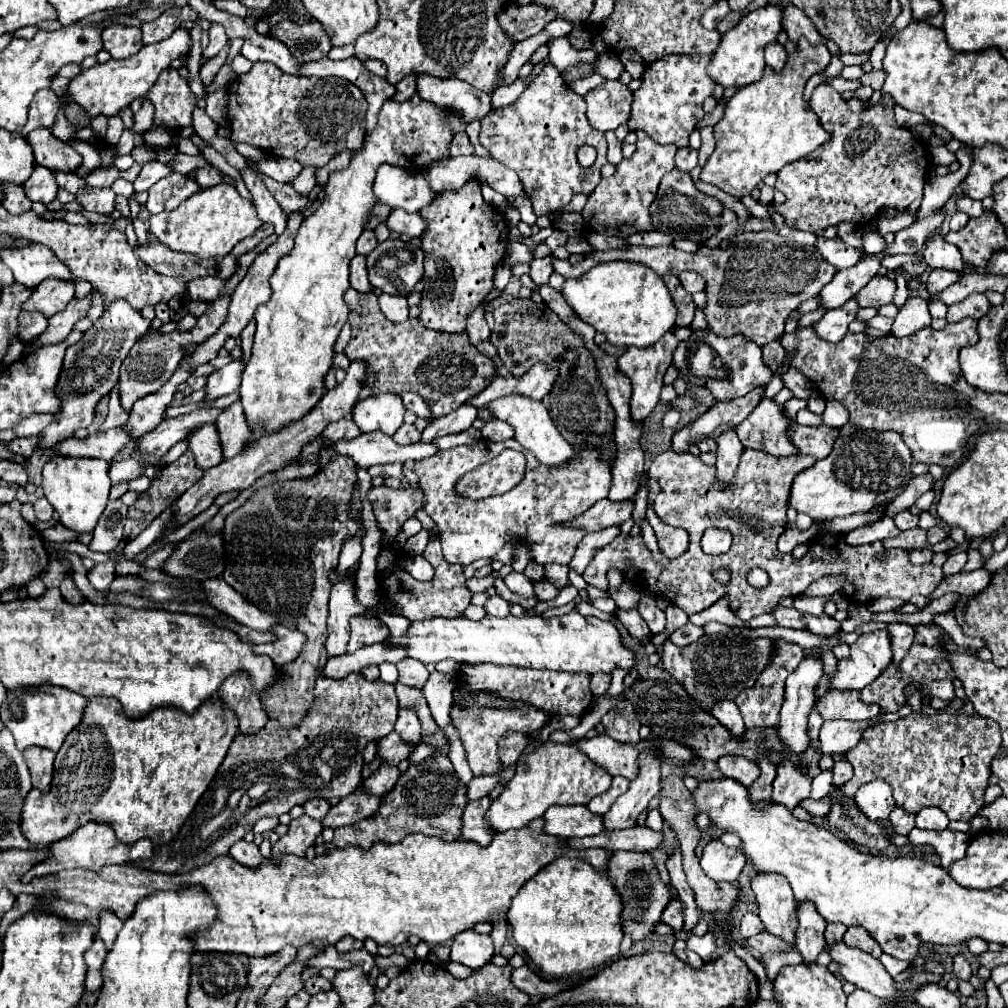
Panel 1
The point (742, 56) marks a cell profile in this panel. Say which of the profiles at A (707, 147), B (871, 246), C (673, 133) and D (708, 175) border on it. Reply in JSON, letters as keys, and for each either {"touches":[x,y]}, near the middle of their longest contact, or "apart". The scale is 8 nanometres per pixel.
{"A":"apart","B":"apart","C":{"touches":[707,71]},"D":{"touches":[755,81]}}

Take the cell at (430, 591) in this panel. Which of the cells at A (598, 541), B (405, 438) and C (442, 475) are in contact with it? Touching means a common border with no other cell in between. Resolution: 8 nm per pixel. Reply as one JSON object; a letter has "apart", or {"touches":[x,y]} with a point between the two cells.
{"A":"apart","B":"apart","C":{"touches":[443,555]}}

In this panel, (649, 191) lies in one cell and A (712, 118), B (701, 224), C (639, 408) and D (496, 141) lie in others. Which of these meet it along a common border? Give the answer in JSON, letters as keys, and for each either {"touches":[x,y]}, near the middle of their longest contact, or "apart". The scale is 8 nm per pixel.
{"A":"apart","B":{"touches":[655,197]},"C":"apart","D":{"touches":[595,187]}}

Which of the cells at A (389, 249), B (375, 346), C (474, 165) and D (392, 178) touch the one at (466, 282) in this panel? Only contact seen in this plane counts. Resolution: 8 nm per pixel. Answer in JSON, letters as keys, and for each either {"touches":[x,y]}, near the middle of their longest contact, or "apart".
{"A":{"touches":[423,258]},"B":{"touches":[438,330]},"C":{"touches":[460,186]},"D":{"touches":[427,204]}}

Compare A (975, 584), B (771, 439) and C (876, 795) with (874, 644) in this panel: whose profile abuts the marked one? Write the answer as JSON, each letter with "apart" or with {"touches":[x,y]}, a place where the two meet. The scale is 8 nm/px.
{"A":"apart","B":"apart","C":"apart"}

